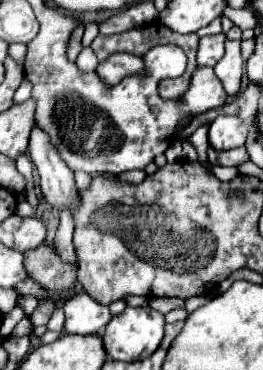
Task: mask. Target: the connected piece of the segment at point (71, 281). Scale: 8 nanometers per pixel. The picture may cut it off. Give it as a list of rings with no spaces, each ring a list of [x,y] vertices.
[[[52,247],[32,249],[24,253],[24,265],[28,273],[50,291],[64,291],[76,285],[76,267],[64,263]]]

